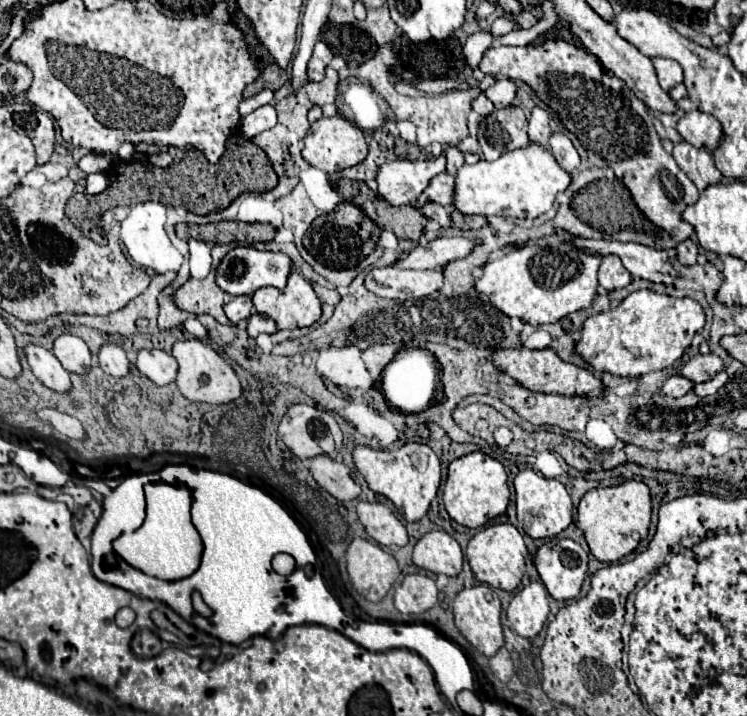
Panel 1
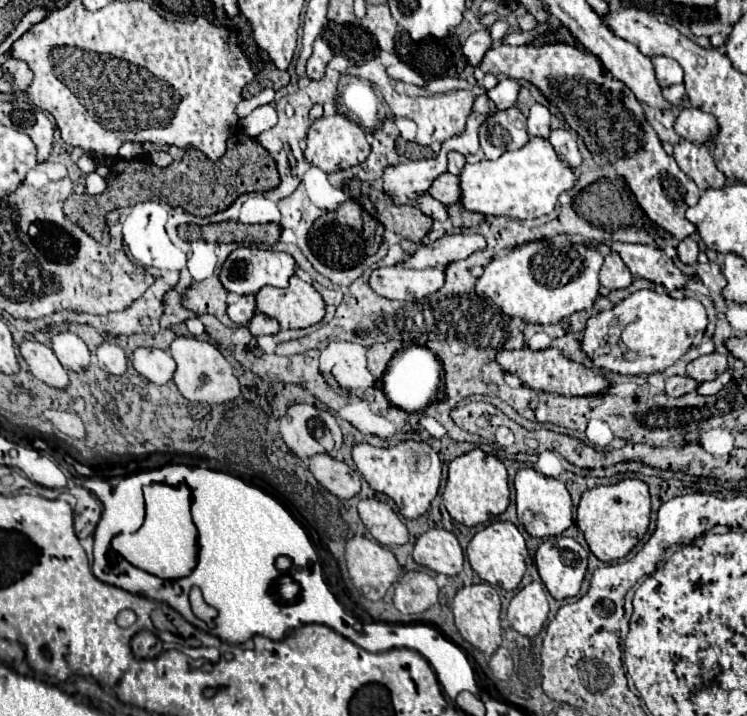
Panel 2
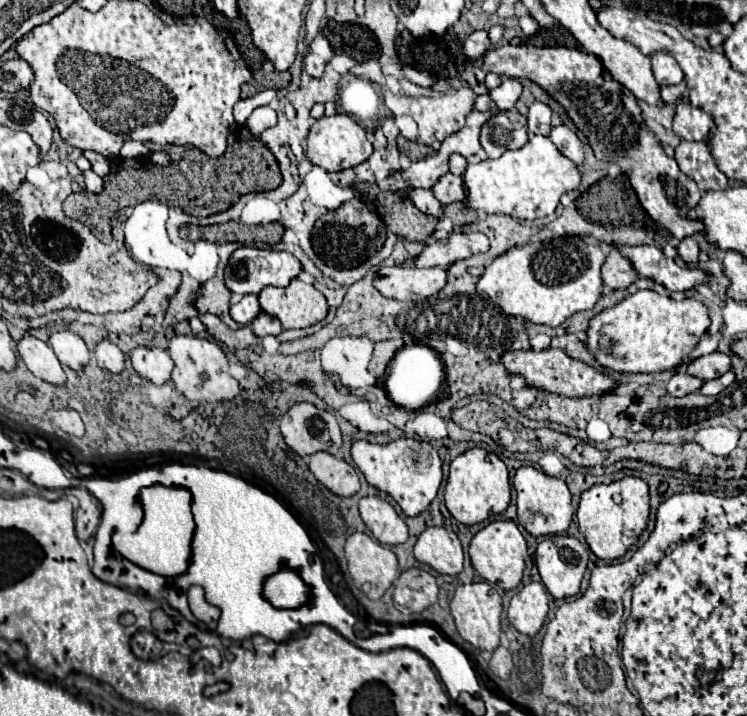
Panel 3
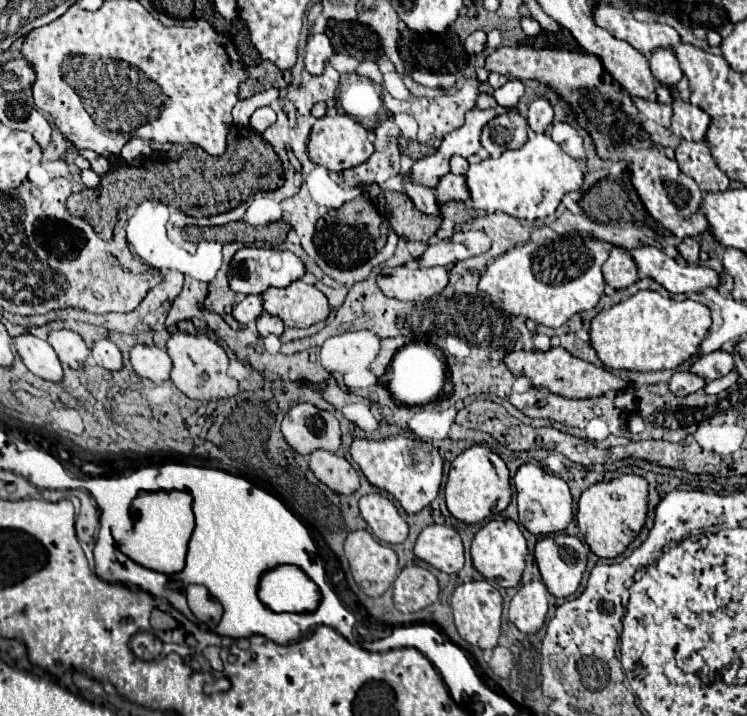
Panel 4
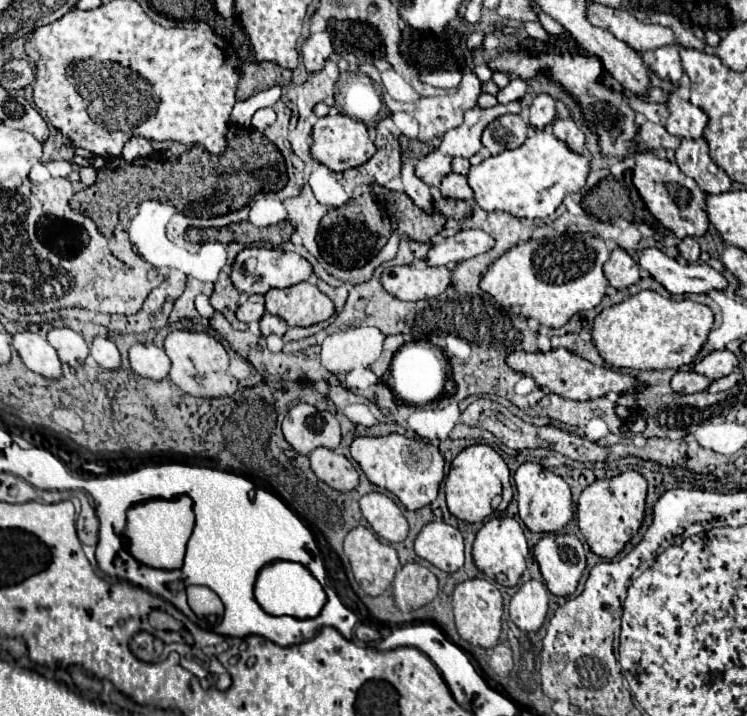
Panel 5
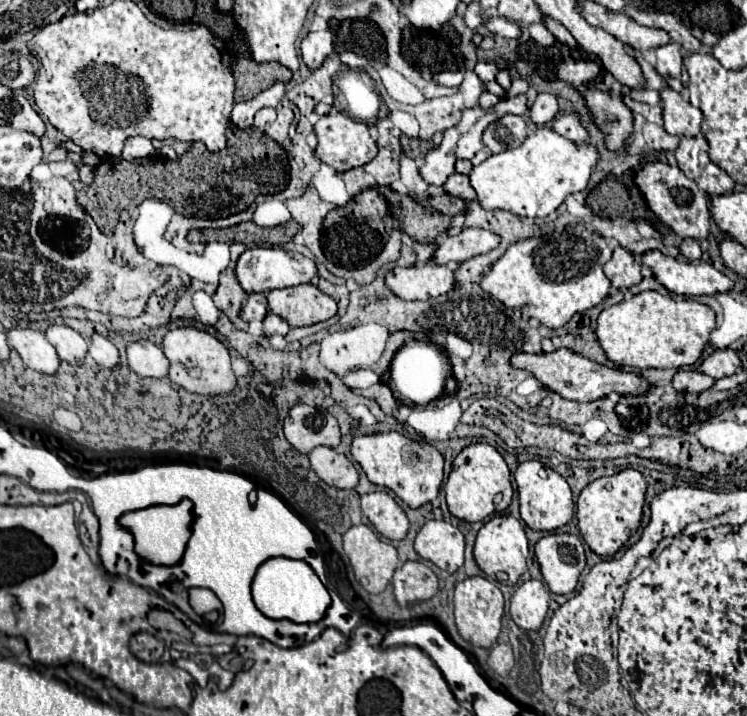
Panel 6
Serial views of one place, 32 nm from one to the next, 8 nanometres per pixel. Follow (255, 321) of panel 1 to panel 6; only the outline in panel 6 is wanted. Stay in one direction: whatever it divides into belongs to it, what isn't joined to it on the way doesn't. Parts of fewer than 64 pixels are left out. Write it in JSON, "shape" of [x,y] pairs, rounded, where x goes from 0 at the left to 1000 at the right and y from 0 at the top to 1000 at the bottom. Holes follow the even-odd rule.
{"shape":[[[359,439],[359,441],[353,444],[353,464],[356,464],[356,469],[364,469],[364,466],[378,466],[378,469],[383,469],[383,466],[388,464],[388,455],[386,455],[383,447],[375,447],[375,441]]]}

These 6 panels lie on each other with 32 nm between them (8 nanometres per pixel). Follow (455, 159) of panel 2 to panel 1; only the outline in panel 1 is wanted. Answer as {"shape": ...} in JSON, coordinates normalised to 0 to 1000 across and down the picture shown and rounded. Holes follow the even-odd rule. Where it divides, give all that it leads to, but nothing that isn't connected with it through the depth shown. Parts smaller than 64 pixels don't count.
{"shape":[[[600,207],[600,209],[597,209],[597,221],[600,221],[600,235],[597,235],[597,240],[608,246],[608,243],[613,240],[613,235],[621,229],[621,215],[618,215],[613,207]]]}

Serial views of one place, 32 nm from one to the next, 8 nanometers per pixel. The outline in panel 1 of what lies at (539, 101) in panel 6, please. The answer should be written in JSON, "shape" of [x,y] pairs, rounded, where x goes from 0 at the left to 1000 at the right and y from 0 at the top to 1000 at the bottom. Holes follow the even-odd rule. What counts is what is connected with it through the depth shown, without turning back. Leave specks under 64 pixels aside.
{"shape":[[[715,148],[712,159],[707,165],[707,190],[710,190],[712,198],[734,204],[734,193],[736,193],[734,170],[736,170],[736,159],[728,151]]]}

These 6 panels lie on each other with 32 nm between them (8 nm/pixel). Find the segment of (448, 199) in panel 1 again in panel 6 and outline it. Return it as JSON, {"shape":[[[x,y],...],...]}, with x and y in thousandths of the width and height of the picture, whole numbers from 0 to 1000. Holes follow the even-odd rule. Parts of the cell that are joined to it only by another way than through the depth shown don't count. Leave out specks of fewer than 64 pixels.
{"shape":[[[605,243],[600,249],[600,254],[594,257],[594,265],[600,271],[608,271],[608,274],[618,277],[618,279],[637,279],[637,268],[629,260],[629,249],[621,246],[621,243]]]}

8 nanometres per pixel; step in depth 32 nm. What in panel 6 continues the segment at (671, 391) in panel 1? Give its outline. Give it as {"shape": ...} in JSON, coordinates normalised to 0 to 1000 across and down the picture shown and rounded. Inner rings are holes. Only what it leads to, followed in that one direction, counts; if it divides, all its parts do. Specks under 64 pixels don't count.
{"shape":[[[908,517],[900,531],[900,539],[908,547],[942,547],[953,542],[953,536],[956,536],[956,528],[934,517]]]}

